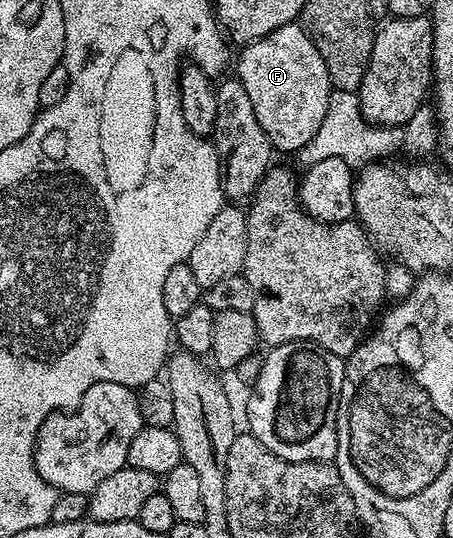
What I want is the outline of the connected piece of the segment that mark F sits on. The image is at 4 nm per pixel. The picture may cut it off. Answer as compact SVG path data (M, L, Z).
M298 23L282 25L277 27L269 35L259 38L242 46L239 53L239 62L235 69L239 72L239 81L243 84L243 93L247 96L247 101L251 104L251 113L255 116L254 124L258 132L266 137L272 150L283 153L294 154L305 147L313 135L317 135L317 127L325 119L329 111L329 99L332 95L331 80L329 71L325 71L325 63L313 47L309 35L304 31L303 26Z

